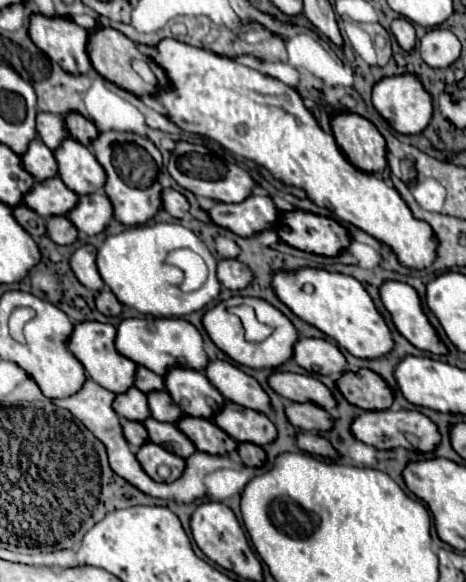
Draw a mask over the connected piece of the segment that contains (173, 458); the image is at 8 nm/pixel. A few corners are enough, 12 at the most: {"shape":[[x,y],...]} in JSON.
{"shape":[[144,443],[136,451],[142,469],[160,481],[158,467],[166,465],[174,481],[186,461],[156,443]]}

